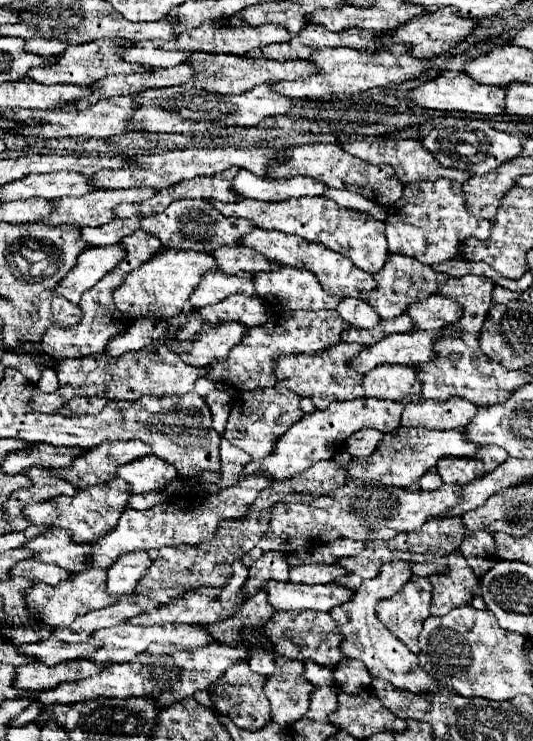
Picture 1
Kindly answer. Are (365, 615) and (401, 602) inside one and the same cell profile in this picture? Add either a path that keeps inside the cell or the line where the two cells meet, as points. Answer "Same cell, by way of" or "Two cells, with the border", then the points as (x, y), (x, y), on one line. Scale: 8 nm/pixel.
Two cells, with the border (405, 583), (396, 595), (389, 599), (384, 599), (376, 605), (376, 615), (380, 623), (383, 623), (384, 627), (388, 628)

